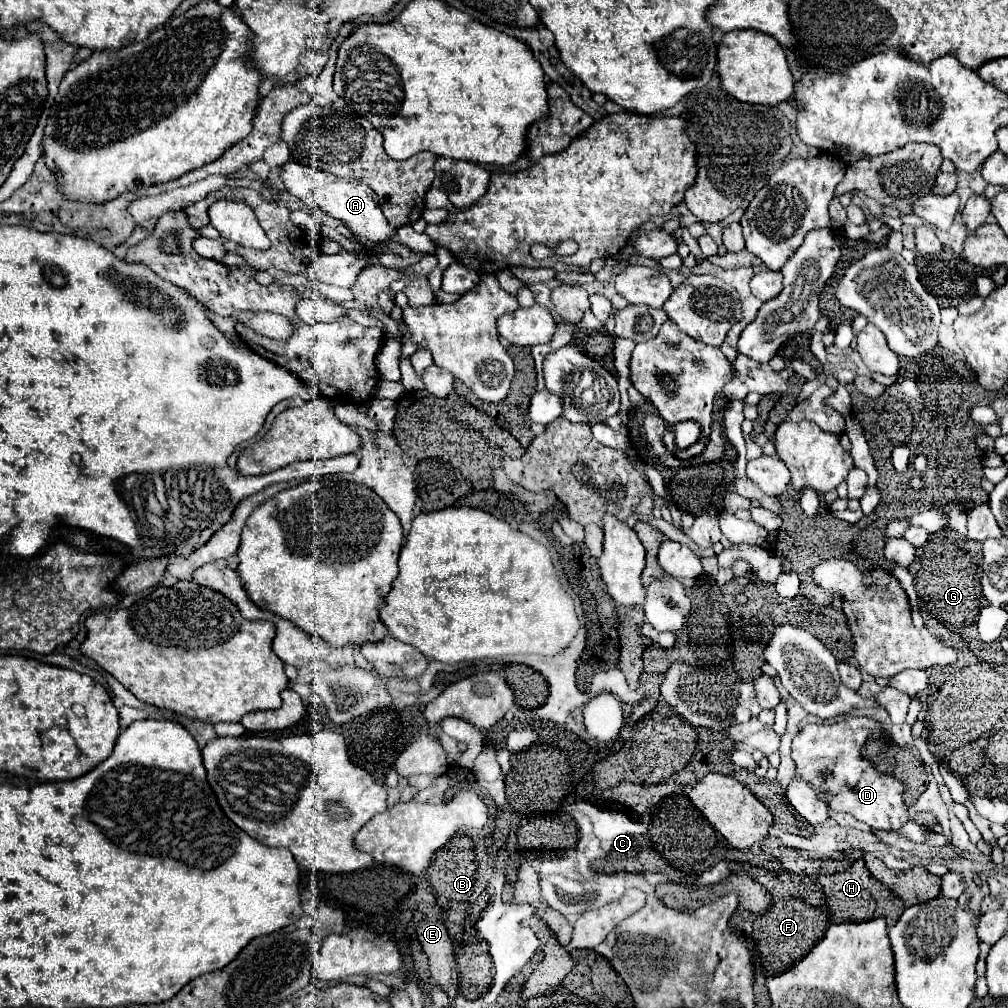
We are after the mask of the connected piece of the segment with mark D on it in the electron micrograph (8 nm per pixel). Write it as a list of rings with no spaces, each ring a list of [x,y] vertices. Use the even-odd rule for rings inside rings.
[[[846,718],[834,724],[808,724],[792,740],[792,760],[796,764],[796,774],[816,790],[826,792],[826,802],[834,810],[852,814],[856,820],[866,822],[872,830],[894,832],[908,822],[904,788],[896,776],[878,772],[860,754],[866,738],[880,732],[884,732],[882,726],[872,718]],[[822,770],[832,770],[834,776],[824,780],[818,776]]]

